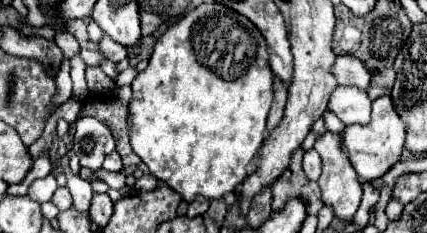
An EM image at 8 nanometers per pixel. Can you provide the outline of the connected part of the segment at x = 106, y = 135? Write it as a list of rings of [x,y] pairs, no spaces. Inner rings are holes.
[[[79,118],[73,136],[73,152],[79,156],[79,166],[99,170],[103,158],[115,150],[115,140],[109,128],[97,118]]]

